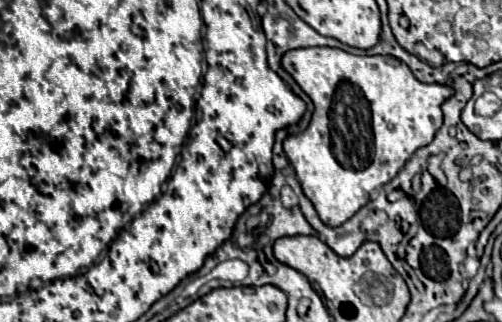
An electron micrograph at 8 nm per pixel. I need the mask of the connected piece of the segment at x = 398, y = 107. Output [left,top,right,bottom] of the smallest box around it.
[281,47,453,227]

